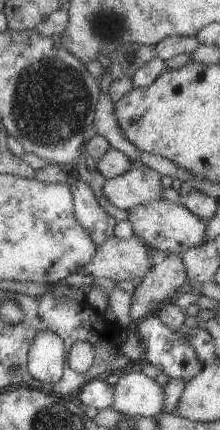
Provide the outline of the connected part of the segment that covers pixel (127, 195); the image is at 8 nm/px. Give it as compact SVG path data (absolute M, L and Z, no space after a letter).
M133 167L125 173L106 179L103 197L117 209L133 209L137 205L165 200L161 173L148 167Z

